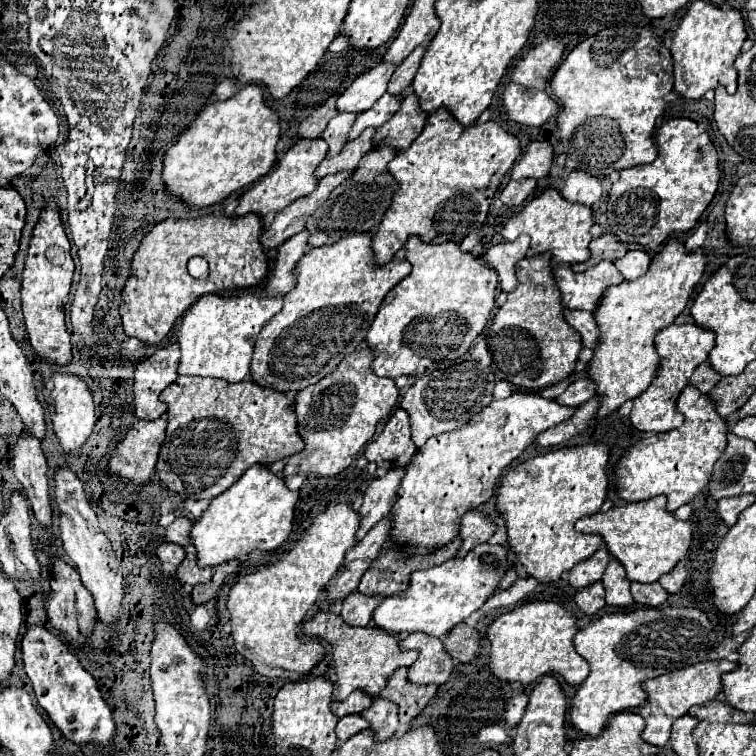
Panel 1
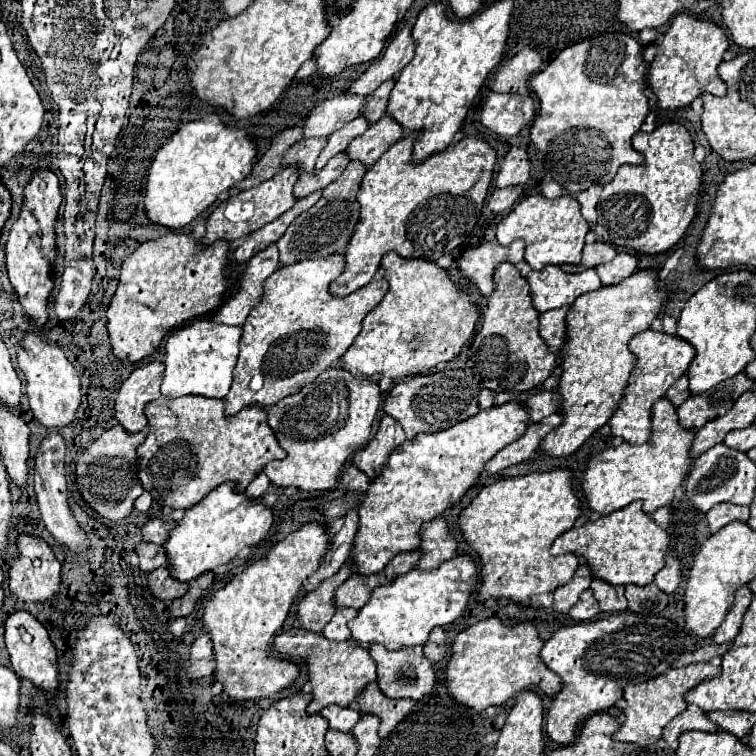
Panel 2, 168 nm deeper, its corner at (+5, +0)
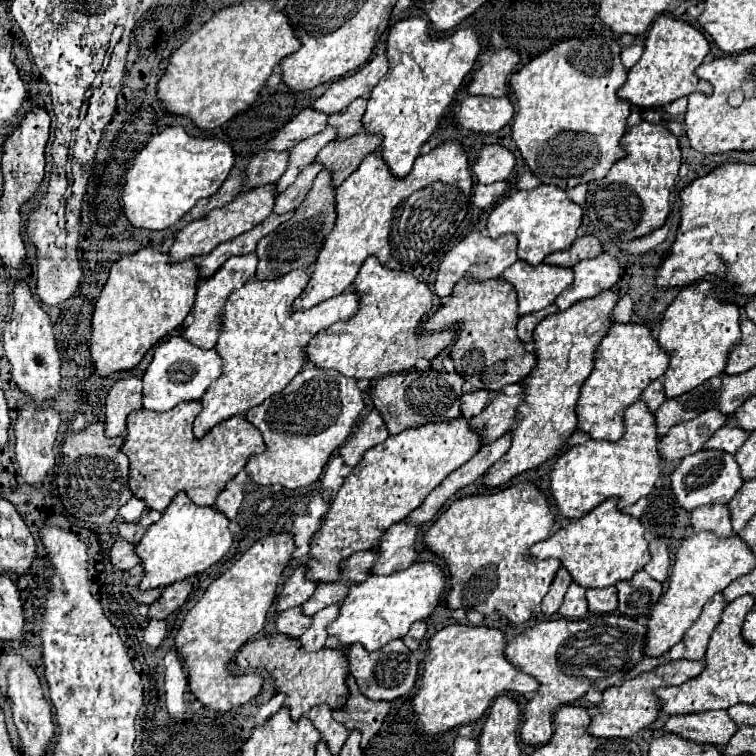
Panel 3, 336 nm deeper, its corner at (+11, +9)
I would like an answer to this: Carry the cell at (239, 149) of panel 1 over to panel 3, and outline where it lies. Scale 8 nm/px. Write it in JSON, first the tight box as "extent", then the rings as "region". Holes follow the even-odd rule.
{"extent":[124,126,234,230],"region":[[[166,126],[136,156],[126,174],[124,212],[138,228],[164,230],[174,226],[200,198],[212,196],[234,166],[234,150],[218,138],[196,138],[184,126]]]}

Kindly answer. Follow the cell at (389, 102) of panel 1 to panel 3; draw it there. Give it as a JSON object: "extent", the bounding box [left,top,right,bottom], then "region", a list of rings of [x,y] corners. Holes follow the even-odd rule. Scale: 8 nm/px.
{"extent":[278,126,338,192],"region":[[[326,126],[322,132],[318,132],[316,136],[310,136],[308,140],[302,140],[300,144],[296,144],[292,150],[290,150],[290,164],[288,164],[288,170],[284,172],[284,176],[278,180],[278,192],[284,192],[286,186],[290,186],[296,176],[300,174],[302,168],[306,168],[308,164],[314,162],[316,154],[336,138],[338,130],[334,126]]]}

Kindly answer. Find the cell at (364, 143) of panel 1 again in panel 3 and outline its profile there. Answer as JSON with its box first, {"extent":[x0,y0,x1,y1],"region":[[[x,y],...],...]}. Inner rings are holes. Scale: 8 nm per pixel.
{"extent":[274,162,322,214],"region":[[[312,162],[310,166],[306,166],[300,176],[296,178],[294,184],[290,184],[282,194],[276,196],[276,204],[274,204],[274,212],[276,214],[284,214],[288,210],[294,210],[308,194],[308,190],[312,188],[312,182],[316,178],[316,174],[322,170],[322,164]]]}

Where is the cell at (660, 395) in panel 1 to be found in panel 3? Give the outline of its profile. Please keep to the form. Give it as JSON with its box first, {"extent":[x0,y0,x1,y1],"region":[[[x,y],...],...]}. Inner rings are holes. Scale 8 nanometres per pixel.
{"extent":[578,322,670,442],"region":[[[616,322],[610,332],[604,336],[604,340],[600,342],[598,350],[596,350],[596,358],[594,358],[594,370],[588,376],[588,380],[582,386],[580,392],[580,400],[578,400],[578,428],[586,430],[594,440],[610,440],[616,442],[624,436],[624,410],[634,404],[638,400],[638,396],[644,392],[644,388],[660,378],[668,366],[670,366],[670,354],[658,344],[658,340],[652,336],[648,326],[642,324],[620,324]]]}

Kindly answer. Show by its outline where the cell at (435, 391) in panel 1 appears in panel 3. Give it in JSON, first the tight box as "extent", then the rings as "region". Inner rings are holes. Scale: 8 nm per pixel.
{"extent":[372,370,464,434],"region":[[[408,370],[400,374],[388,374],[380,378],[374,386],[372,400],[374,406],[380,410],[388,424],[390,434],[398,434],[408,428],[416,428],[428,422],[448,422],[460,416],[460,396],[464,394],[462,390],[464,378],[454,372],[436,372],[436,370]]]}

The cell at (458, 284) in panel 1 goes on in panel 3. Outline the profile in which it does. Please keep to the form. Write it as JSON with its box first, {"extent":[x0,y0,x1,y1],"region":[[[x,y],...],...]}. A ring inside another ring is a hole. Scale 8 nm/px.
{"extent":[306,256,456,380],"region":[[[368,256],[354,280],[354,290],[362,294],[354,318],[322,330],[306,348],[310,362],[320,368],[334,368],[358,380],[378,380],[386,374],[414,368],[420,358],[436,358],[456,336],[456,328],[444,328],[440,332],[426,332],[422,328],[422,320],[432,308],[432,288],[412,272],[386,268],[376,256]]]}

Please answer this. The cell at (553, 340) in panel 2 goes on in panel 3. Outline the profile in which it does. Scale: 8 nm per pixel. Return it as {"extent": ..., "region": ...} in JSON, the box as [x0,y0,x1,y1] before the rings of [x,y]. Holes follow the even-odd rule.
{"extent":[518,304,558,344],"region":[[[550,304],[544,310],[538,310],[538,312],[532,312],[532,314],[522,316],[520,322],[518,322],[518,336],[520,336],[520,340],[526,342],[526,344],[532,344],[534,328],[540,324],[540,320],[544,320],[548,314],[554,314],[556,310],[558,310],[558,306],[556,304]]]}

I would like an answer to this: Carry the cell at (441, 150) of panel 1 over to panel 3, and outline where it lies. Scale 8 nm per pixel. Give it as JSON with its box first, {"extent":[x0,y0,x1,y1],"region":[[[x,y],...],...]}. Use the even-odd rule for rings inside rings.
{"extent":[294,142,472,308],"region":[[[444,142],[442,146],[436,146],[424,156],[418,156],[410,174],[404,178],[396,178],[390,168],[386,166],[382,152],[372,152],[364,162],[336,188],[336,208],[338,218],[334,232],[328,234],[318,260],[312,266],[312,278],[306,286],[306,290],[296,298],[294,308],[312,308],[336,294],[342,294],[348,290],[360,270],[360,264],[370,256],[376,254],[378,260],[384,266],[390,266],[394,270],[416,270],[432,266],[436,268],[444,254],[446,246],[452,240],[454,232],[462,224],[470,198],[472,198],[472,174],[470,174],[470,158],[468,152],[460,142]]]}

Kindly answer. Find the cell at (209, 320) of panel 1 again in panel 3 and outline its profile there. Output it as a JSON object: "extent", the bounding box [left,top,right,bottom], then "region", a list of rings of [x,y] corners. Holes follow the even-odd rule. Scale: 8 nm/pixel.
{"extent":[144,334,224,412],"region":[[[180,334],[170,336],[154,350],[154,360],[144,372],[144,408],[164,412],[168,408],[174,408],[178,402],[200,400],[208,386],[220,378],[222,362],[224,360],[216,352],[216,348],[204,350],[182,338]]]}

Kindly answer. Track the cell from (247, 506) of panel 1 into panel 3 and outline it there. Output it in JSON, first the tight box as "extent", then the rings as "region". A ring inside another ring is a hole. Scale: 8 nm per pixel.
{"extent":[136,492,234,588],"region":[[[180,492],[166,508],[162,518],[156,524],[152,524],[146,530],[144,538],[136,544],[136,554],[142,558],[146,570],[140,588],[164,588],[172,582],[190,578],[192,574],[210,568],[230,550],[234,542],[234,536],[228,526],[230,518],[224,512],[216,510],[214,506],[198,506],[186,496],[186,492]]]}

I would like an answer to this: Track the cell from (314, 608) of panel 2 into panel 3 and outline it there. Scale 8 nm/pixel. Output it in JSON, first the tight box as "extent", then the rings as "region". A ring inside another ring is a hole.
{"extent":[276,606,312,638],"region":[[[294,606],[280,612],[276,620],[278,632],[294,636],[294,638],[300,638],[310,628],[310,624],[312,624],[312,618],[302,612],[302,606]]]}

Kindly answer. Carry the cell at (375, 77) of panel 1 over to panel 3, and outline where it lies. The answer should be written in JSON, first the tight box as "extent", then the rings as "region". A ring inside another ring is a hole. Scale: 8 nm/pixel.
{"extent":[266,108,328,150],"region":[[[304,108],[296,118],[292,118],[276,136],[268,142],[266,148],[270,150],[290,150],[300,140],[306,140],[308,136],[314,136],[316,132],[322,132],[328,124],[328,114],[318,112],[314,108]]]}

